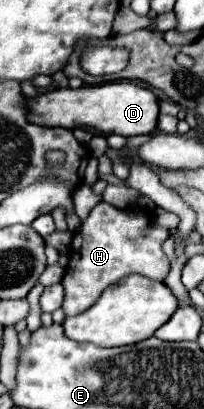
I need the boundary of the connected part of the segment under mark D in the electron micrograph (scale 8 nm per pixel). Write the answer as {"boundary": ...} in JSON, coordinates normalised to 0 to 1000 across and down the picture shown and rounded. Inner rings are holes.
{"boundary":[[[593,196],[593,200],[544,200],[544,205],[485,205],[485,210],[397,210],[377,220],[289,215],[289,220],[201,230],[181,240],[152,240],[142,244],[142,293],[191,308],[309,311],[338,313],[338,318],[407,313],[456,328],[578,328],[613,335],[730,330],[770,313],[779,254],[770,254],[770,230],[750,220]]]}

